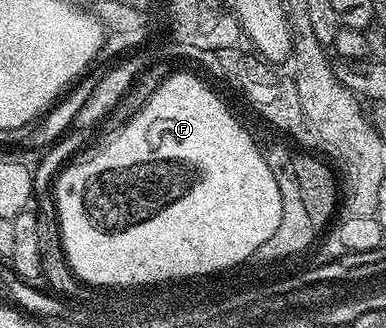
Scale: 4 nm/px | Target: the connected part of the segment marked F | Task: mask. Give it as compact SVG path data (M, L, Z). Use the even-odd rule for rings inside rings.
M170 73L156 88L156 92L152 92L152 96L143 104L141 110L111 138L114 139L104 143L95 154L88 155L83 162L74 160L64 165L53 183L54 202L58 211L57 233L61 235L66 262L79 283L87 282L90 286L106 288L111 283L150 282L150 278L167 278L169 274L194 274L194 270L227 267L228 264L246 258L251 250L264 244L264 240L268 240L268 236L272 236L272 232L280 228L280 188L276 184L272 168L268 168L265 162L263 151L254 143L253 136L238 123L237 116L218 99L217 92L209 90L196 75Z

